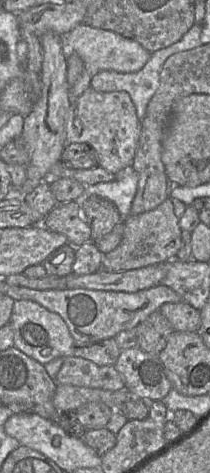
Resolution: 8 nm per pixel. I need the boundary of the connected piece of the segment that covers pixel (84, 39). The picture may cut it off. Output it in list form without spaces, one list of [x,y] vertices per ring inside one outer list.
[[[83,23],[73,28],[63,39],[65,48],[78,55],[85,64],[85,70],[92,75],[103,70],[121,73],[137,72],[144,67],[151,56],[151,53],[135,40]]]

